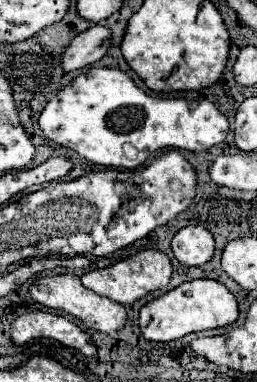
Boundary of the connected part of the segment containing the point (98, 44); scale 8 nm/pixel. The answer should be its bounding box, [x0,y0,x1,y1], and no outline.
[61,25,111,71]

